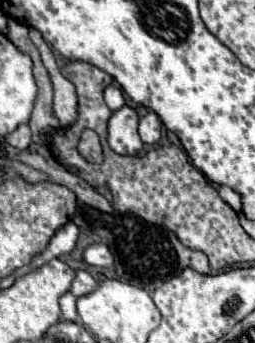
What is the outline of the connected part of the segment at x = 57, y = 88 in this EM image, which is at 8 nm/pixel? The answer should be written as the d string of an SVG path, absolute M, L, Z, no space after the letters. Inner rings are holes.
M29 28L29 38L31 42L39 48L41 52L41 60L51 76L51 82L53 82L53 92L55 92L55 116L59 118L61 126L67 128L75 122L77 118L77 94L75 94L75 86L61 76L57 64L55 64L55 56L51 52L51 48L47 46L47 42L43 40L43 36L35 30L35 28Z

